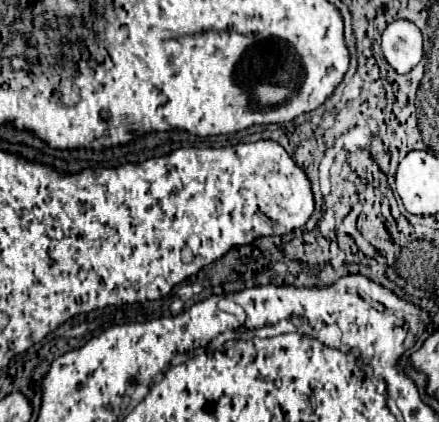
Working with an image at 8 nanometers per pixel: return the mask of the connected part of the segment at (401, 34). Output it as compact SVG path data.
M405 19L393 21L383 31L383 55L397 73L409 73L423 57L421 31Z

